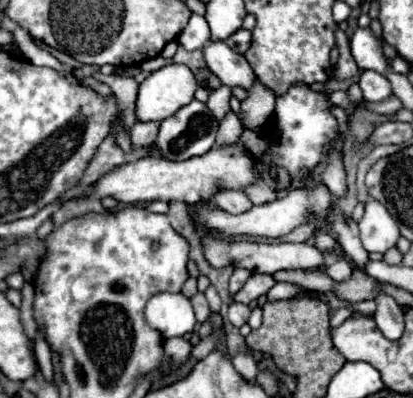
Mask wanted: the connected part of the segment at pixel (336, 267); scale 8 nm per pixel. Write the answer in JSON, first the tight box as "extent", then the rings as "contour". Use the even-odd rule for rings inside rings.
{"extent":[329,258,353,280],"contour":[[[343,258],[339,262],[335,262],[333,266],[329,266],[329,276],[333,280],[347,280],[351,276],[351,272],[353,272],[351,264],[347,260],[343,260]]]}

